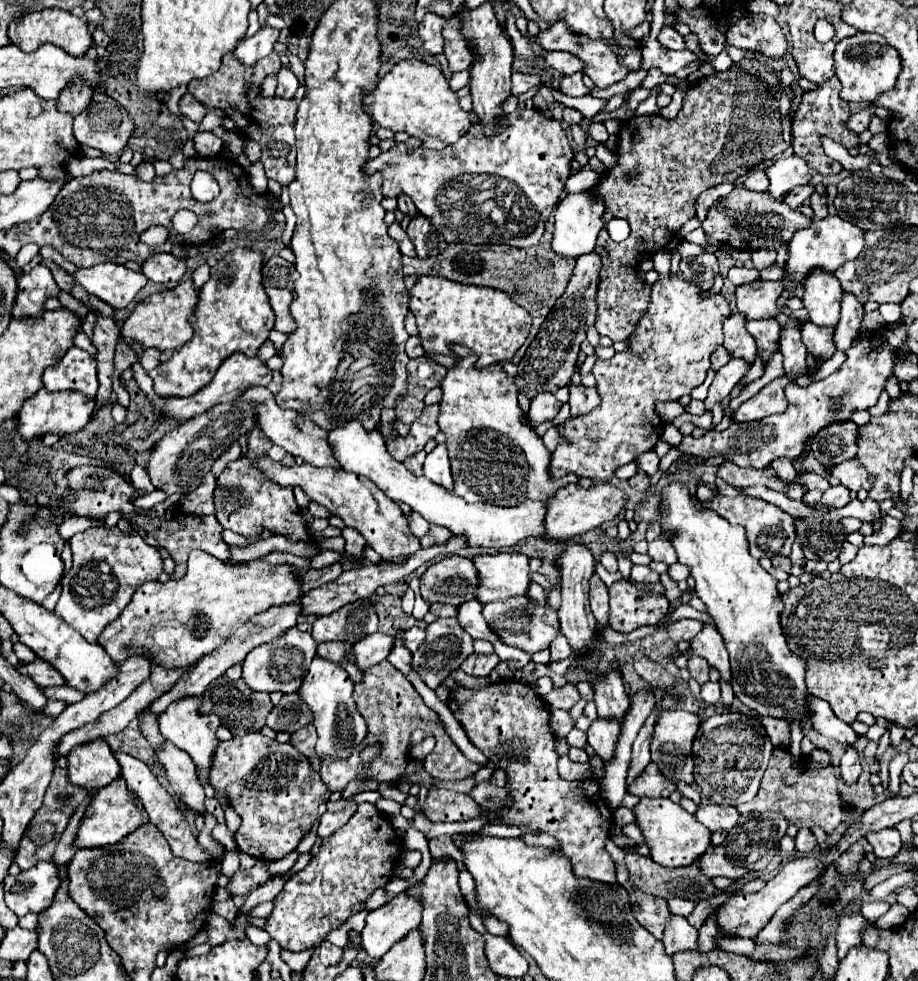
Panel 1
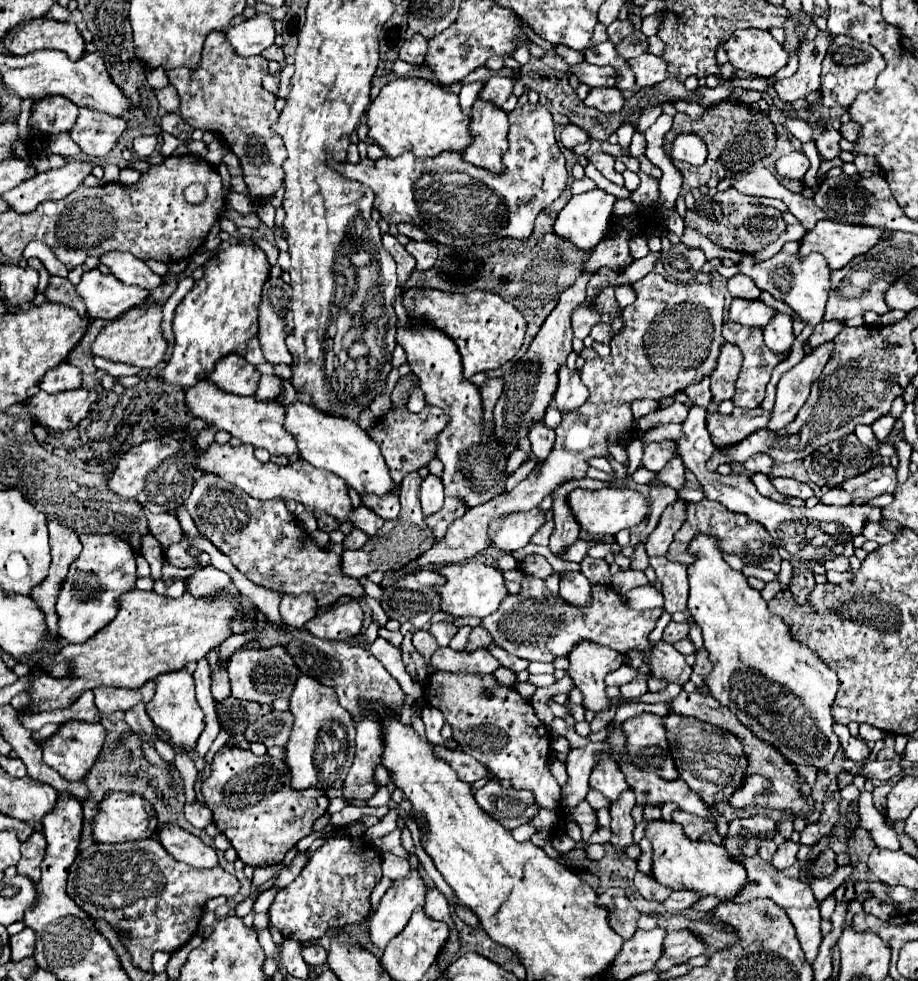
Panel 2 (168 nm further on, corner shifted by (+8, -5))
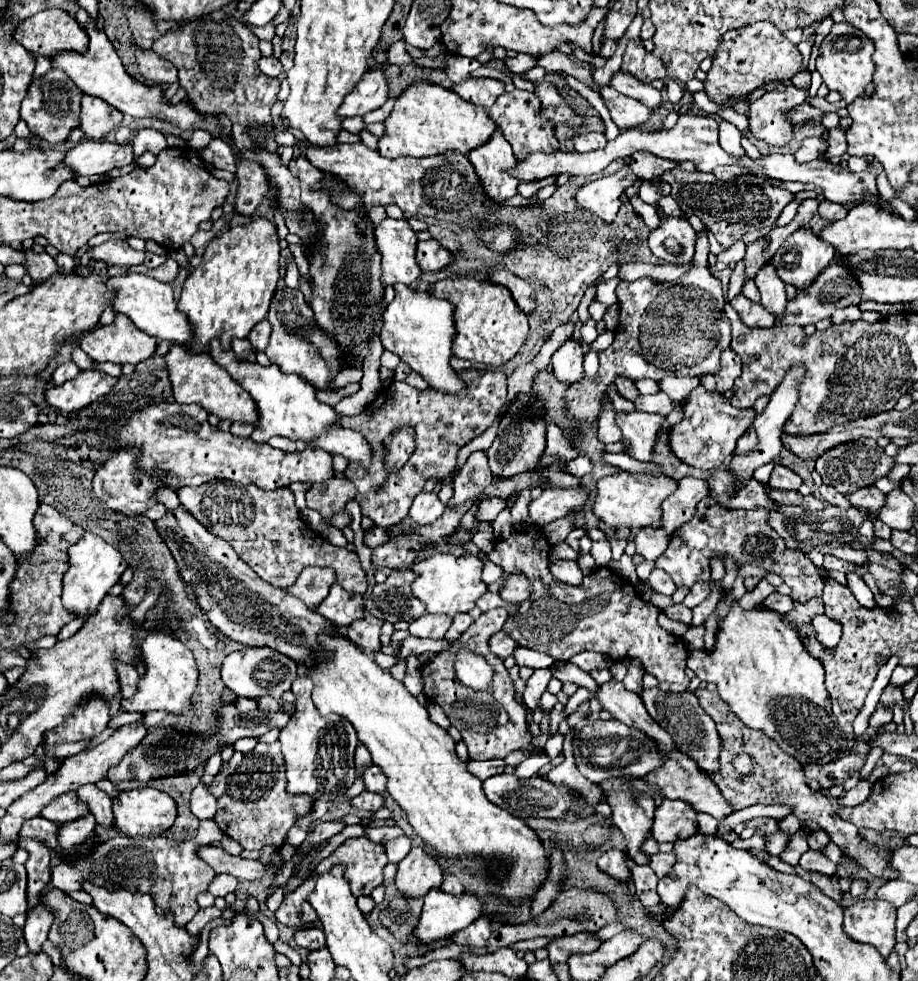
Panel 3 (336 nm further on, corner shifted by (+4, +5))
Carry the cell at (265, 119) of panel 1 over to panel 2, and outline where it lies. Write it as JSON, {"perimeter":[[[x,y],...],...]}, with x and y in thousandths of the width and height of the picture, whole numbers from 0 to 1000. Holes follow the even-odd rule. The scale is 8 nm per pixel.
{"perimeter":[[[230,33],[223,39],[219,63],[212,71],[182,71],[184,84],[193,90],[197,100],[195,112],[199,122],[210,130],[230,133],[245,141],[249,153],[263,163],[265,183],[276,202],[293,202],[308,188],[308,163],[313,161],[306,139],[295,133],[304,114],[300,112],[300,96],[284,88],[289,75],[291,61],[286,57],[258,57],[245,33]]]}

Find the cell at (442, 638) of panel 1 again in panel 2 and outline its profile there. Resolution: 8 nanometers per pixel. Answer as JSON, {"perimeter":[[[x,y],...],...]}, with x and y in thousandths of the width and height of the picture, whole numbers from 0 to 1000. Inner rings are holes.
{"perimeter":[[[478,634],[478,636],[469,636],[467,644],[476,650],[476,654],[478,654],[478,656],[489,659],[491,650],[498,646],[498,640],[496,640],[491,634]]]}

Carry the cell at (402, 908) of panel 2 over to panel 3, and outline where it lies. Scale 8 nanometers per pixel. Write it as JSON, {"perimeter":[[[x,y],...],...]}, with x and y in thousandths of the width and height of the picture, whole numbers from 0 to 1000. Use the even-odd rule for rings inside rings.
{"perimeter":[[[450,864],[437,879],[430,893],[430,903],[437,913],[461,915],[467,907],[478,905],[483,899],[480,881],[474,873],[459,864]]]}

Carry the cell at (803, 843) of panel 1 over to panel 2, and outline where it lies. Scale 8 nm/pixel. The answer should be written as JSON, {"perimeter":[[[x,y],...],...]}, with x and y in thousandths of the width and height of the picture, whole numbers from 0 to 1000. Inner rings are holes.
{"perimeter":[[[855,856],[855,858],[846,864],[846,869],[842,871],[840,881],[846,883],[846,887],[855,887],[855,885],[864,883],[864,881],[868,879],[868,866],[870,866],[870,862],[868,862],[866,858]]]}

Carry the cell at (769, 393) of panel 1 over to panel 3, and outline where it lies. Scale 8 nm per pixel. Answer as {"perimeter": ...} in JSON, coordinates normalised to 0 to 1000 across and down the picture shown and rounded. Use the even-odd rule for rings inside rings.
{"perimeter":[[[766,393],[757,396],[748,404],[744,422],[746,422],[744,430],[731,436],[731,457],[737,467],[764,479],[785,477],[792,471],[792,467],[798,463],[803,449],[816,438],[816,434],[825,424],[820,416],[816,418],[798,416],[788,402],[775,402],[766,398]]]}

